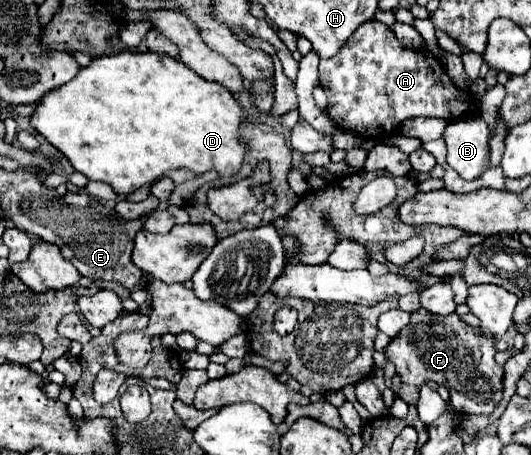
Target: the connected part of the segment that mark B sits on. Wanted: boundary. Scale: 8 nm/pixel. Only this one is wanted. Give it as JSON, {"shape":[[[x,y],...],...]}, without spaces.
{"shape":[[[483,117],[451,121],[443,133],[447,163],[467,181],[479,179],[489,165],[489,127]]]}

